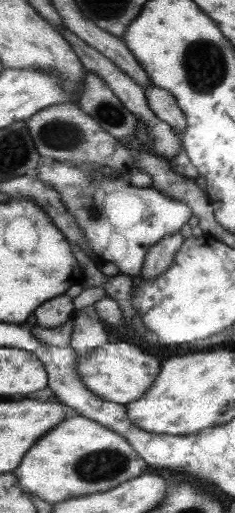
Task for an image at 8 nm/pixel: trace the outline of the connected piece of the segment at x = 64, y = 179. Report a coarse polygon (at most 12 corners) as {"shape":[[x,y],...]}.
{"shape":[[40,164],[91,248],[140,276],[189,206],[82,166]]}

